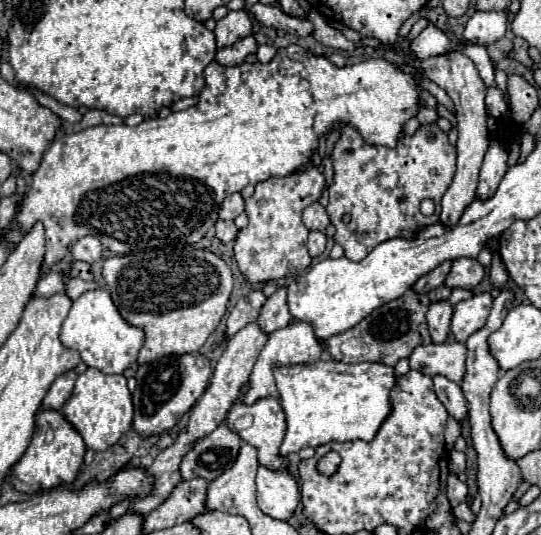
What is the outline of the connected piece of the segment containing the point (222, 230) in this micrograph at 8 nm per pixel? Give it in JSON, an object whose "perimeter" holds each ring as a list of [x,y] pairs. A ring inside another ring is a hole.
{"perimeter":[[[219,220],[217,224],[215,224],[215,228],[217,228],[217,238],[221,240],[221,242],[233,242],[235,240],[235,236],[237,236],[237,226],[229,220],[229,222],[225,222],[225,220]]]}

